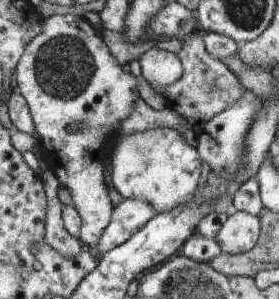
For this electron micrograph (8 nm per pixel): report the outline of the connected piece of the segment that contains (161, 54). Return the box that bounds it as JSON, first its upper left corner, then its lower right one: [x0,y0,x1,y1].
[138,47,184,96]

